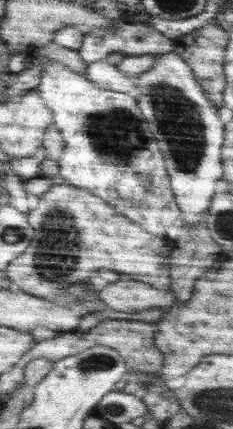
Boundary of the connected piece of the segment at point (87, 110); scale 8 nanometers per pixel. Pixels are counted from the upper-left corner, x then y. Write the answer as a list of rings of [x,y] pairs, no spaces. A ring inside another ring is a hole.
[[[32,49],[33,62],[44,63],[47,67],[41,72],[39,85],[35,88],[46,106],[52,111],[53,125],[59,128],[66,139],[66,148],[57,160],[58,175],[67,184],[76,188],[88,188],[92,194],[100,196],[107,204],[118,208],[118,212],[131,220],[140,220],[144,229],[158,236],[176,238],[176,228],[182,228],[182,216],[176,208],[174,194],[170,190],[168,174],[164,170],[164,157],[160,154],[159,141],[155,139],[150,125],[141,112],[136,98],[96,86],[87,77],[70,70],[67,66],[49,60]]]

